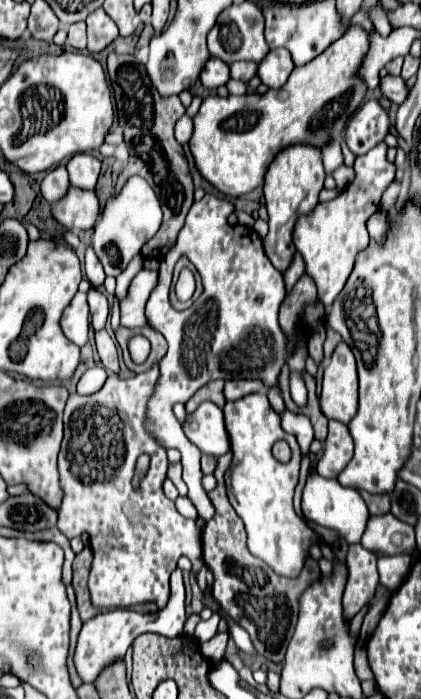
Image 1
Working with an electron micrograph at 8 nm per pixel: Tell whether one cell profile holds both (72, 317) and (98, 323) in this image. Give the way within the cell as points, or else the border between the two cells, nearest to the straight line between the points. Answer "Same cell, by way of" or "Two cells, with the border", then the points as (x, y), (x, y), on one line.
Two cells, with the border (91, 325), (90, 305), (88, 304), (87, 293), (92, 288)

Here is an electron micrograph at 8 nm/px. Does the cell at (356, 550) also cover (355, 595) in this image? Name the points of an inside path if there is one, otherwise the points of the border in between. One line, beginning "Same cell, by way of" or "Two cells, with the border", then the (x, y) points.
Same cell, by way of (360, 585)

